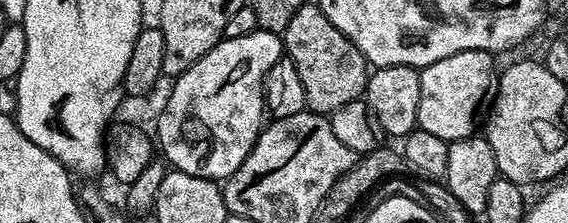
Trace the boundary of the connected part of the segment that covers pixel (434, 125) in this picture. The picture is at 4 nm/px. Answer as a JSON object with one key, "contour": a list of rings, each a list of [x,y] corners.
{"contour":[[[470,49],[457,55],[449,55],[449,59],[441,59],[420,69],[418,128],[430,131],[432,135],[437,135],[437,139],[445,139],[449,143],[472,136],[476,132],[475,112],[483,100],[488,100],[489,90],[493,85],[494,61],[492,54],[480,49]]]}

